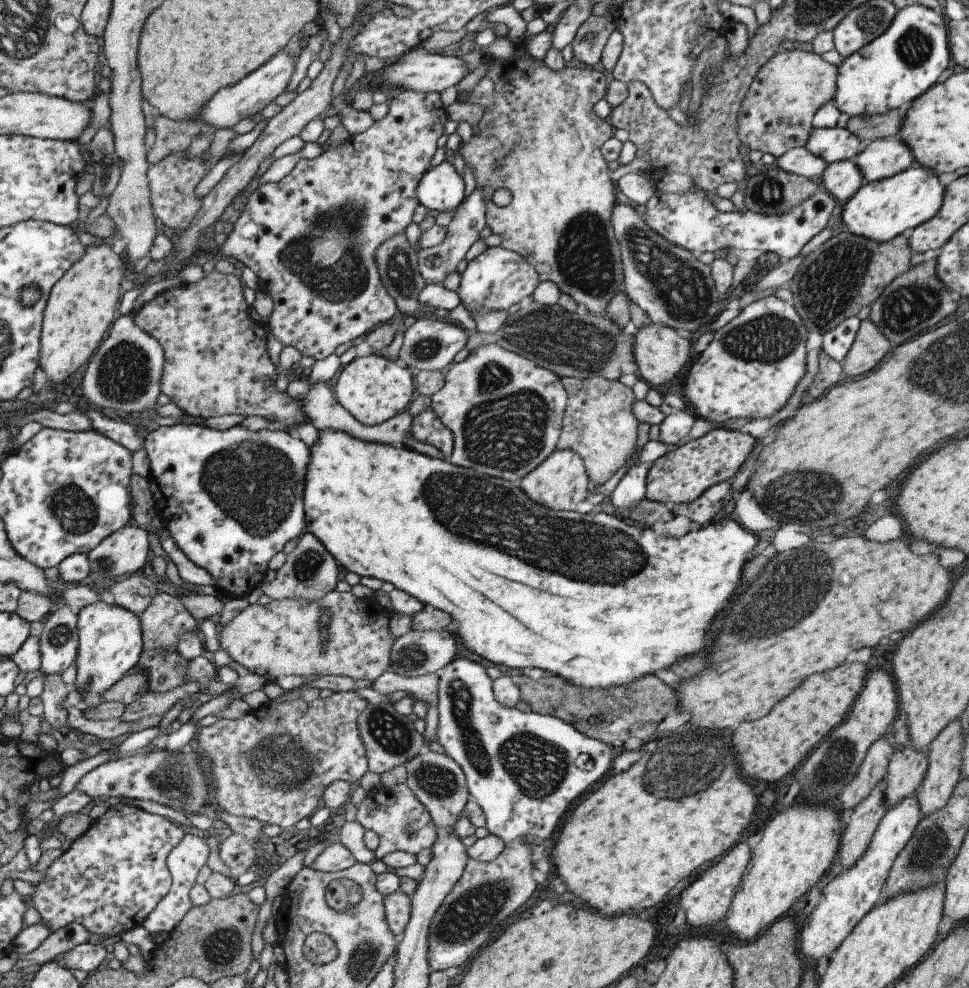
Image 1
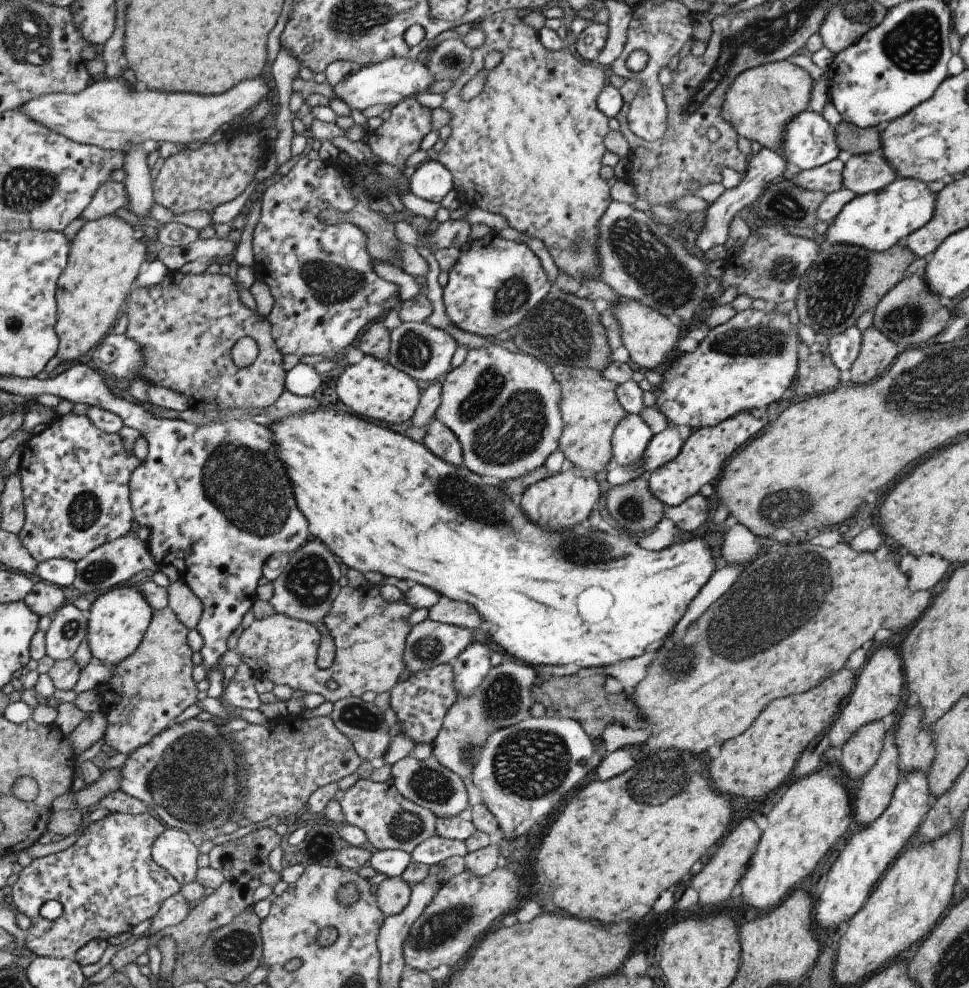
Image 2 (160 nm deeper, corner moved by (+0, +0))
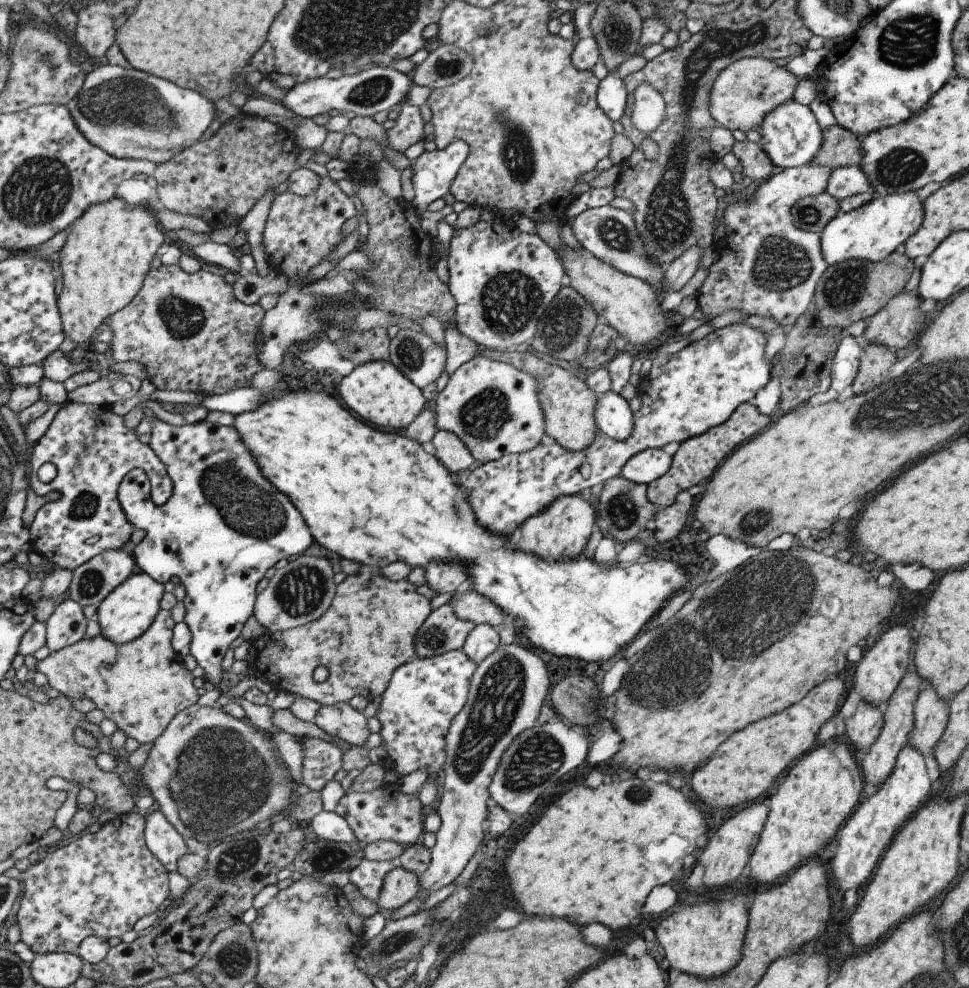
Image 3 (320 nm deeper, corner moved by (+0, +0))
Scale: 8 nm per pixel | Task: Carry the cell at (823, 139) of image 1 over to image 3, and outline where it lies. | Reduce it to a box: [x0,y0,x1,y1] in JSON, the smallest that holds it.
[757,99,822,169]

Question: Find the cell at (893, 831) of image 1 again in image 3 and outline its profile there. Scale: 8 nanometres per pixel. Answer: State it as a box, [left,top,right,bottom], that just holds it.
[826,745,931,892]

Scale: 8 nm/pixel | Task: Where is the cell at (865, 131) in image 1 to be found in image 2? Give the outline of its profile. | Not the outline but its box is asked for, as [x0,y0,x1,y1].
[834,121,881,154]

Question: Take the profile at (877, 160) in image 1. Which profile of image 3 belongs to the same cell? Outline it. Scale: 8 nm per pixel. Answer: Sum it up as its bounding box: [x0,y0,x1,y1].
[824,165,871,201]

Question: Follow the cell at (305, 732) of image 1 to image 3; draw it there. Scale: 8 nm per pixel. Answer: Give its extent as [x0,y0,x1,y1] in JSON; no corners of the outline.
[301,738,345,791]

